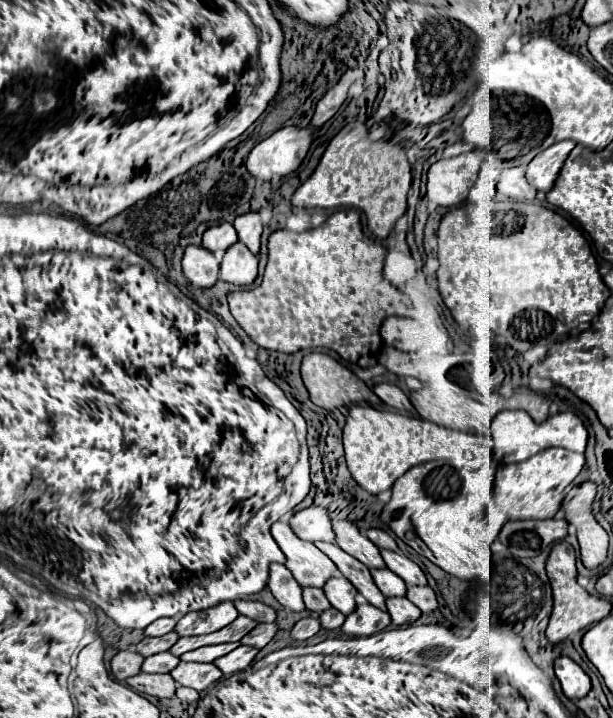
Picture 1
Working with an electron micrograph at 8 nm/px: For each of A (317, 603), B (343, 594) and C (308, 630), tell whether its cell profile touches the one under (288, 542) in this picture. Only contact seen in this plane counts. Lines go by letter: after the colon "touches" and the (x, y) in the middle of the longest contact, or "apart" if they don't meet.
A: touches (313, 586)
B: touches (328, 579)
C: apart

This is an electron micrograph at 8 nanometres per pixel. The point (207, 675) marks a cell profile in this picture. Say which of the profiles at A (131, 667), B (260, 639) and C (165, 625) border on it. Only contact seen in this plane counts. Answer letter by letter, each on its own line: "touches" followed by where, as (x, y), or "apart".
A: apart
B: apart
C: apart

